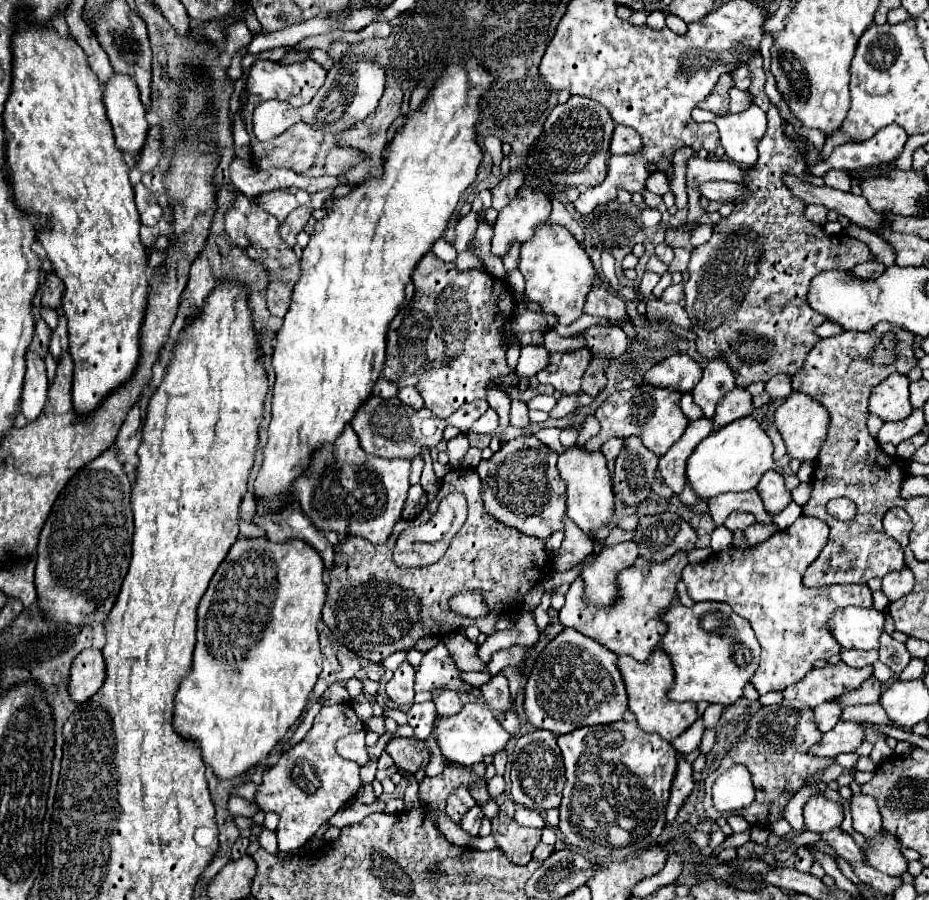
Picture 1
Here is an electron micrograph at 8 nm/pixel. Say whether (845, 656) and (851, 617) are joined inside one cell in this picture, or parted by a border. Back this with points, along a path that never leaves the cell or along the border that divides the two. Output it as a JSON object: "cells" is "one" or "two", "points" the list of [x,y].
{"cells":"two","points":[[841,649],[856,649],[863,651],[872,651],[878,649]]}

